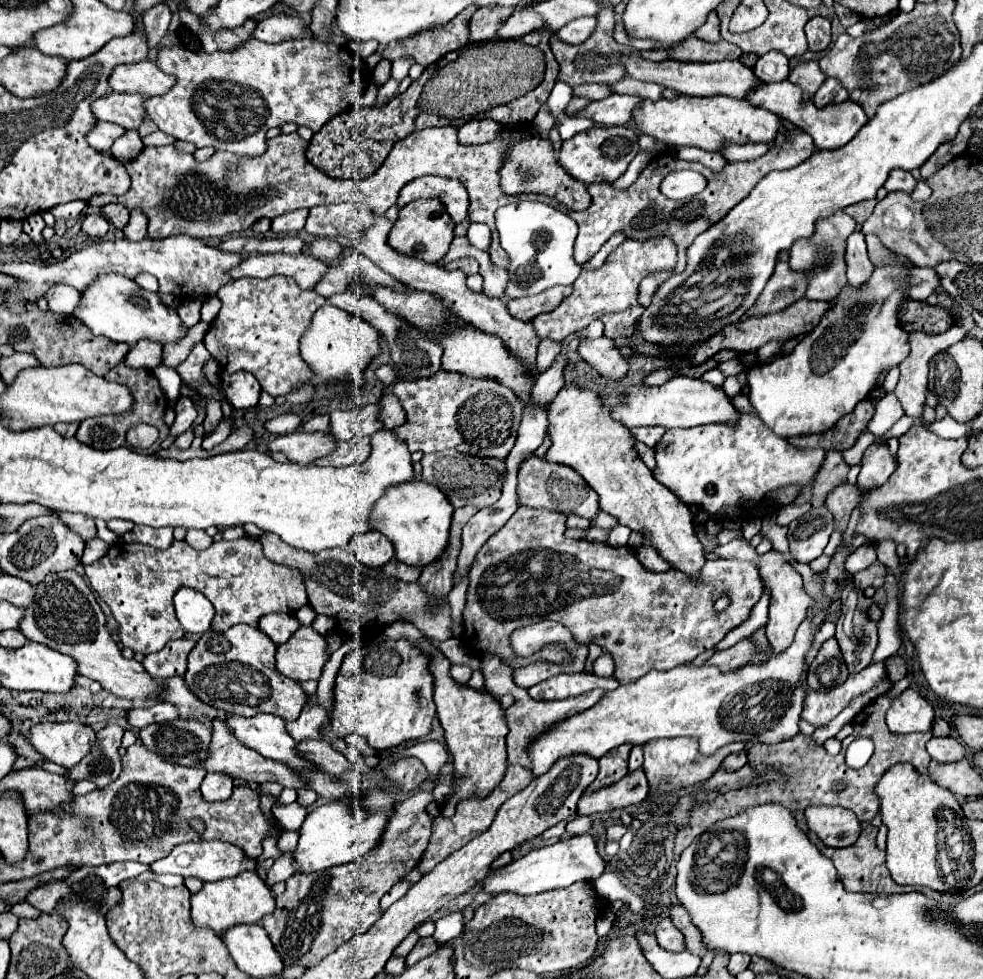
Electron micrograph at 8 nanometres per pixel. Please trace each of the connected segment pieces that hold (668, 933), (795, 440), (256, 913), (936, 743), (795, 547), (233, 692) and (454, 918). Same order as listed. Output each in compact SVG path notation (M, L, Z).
M671 919L659 921L659 925L655 929L655 937L657 937L659 947L663 947L665 951L683 951L685 949L683 935L679 933L679 929L675 929Z
M865 399L851 413L841 417L831 429L827 429L823 433L815 433L815 435L789 437L787 441L793 447L809 447L809 449L811 447L823 447L825 451L833 447L835 451L845 451L845 449L853 447L859 433L865 431L869 419L873 417L873 411L875 411L875 403Z
M243 871L233 879L203 883L203 889L191 895L191 917L193 923L203 927L211 927L215 933L229 929L231 925L239 923L259 923L263 915L273 913L275 897L271 895L269 887L257 877L255 871Z
M931 737L927 741L927 753L939 763L953 763L965 755L965 747L955 737Z
M815 507L803 517L789 523L789 547L791 555L799 563L811 563L829 543L833 533L833 515L827 507Z
M235 625L235 627L227 629L225 633L215 633L215 631L203 633L189 657L185 681L187 681L187 687L203 703L207 703L215 709L221 709L225 713L241 715L241 717L255 717L257 713L273 713L273 715L281 717L283 721L295 721L301 715L301 709L307 705L307 699L309 699L297 681L283 677L275 669L275 643L263 631L247 627L247 625Z
M457 911L457 913L451 913L447 917L441 917L435 925L437 925L435 935L433 935L435 941L437 943L447 942L453 939L453 937L457 937L463 931L463 911Z

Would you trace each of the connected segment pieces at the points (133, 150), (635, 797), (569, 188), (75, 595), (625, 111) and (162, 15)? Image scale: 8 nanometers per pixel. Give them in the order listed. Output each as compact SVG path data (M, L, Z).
M129 129L119 137L119 141L113 143L111 153L119 161L129 161L129 159L137 157L137 153L141 153L141 149L143 149L143 143L141 143L137 129Z
M643 767L627 773L621 781L601 787L589 795L583 795L577 803L579 815L593 815L597 811L613 811L613 809L625 809L629 805L637 805L645 801L649 795L647 777L643 773Z
M531 137L521 143L515 143L503 169L501 169L501 189L505 193L539 193L555 197L559 203L573 211L583 211L589 207L591 197L587 193L587 187L581 181L575 181L563 167L559 167L555 159L555 151L549 139Z
M49 573L41 583L35 585L35 597L23 611L25 615L19 621L19 631L29 641L47 645L53 651L73 657L79 675L99 681L103 689L129 701L145 701L147 697L155 697L161 693L163 681L147 677L147 671L141 663L137 663L135 659L125 659L121 655L121 649L105 629L105 615L97 603L97 597L81 573Z
M607 95L603 101L591 101L585 109L573 113L573 117L587 117L595 121L597 125L613 127L613 125L625 125L631 121L631 109L639 105L639 97L635 95Z
M161 1L159 5L155 5L151 11L143 15L143 25L149 37L149 47L157 47L159 39L165 35L169 27L169 21L171 21L171 11L165 1Z

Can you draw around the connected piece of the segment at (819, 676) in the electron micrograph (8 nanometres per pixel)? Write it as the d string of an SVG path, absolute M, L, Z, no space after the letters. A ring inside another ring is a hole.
M827 639L813 663L809 665L807 673L807 687L809 689L831 689L835 685L841 685L847 679L849 671L843 661L841 649L837 645L837 639Z

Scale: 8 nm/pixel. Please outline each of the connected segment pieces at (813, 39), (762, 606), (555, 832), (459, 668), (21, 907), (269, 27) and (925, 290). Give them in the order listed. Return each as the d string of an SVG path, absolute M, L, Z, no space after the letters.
M813 17L805 25L811 51L825 51L831 45L831 23L825 17Z
M763 585L763 595L761 595L761 599L757 601L757 605L753 607L751 617L749 617L743 625L739 625L737 629L733 629L721 643L717 643L715 649L717 649L717 651L723 651L723 649L727 649L727 647L733 647L733 645L739 643L741 639L749 637L753 631L757 631L759 627L763 627L763 625L767 623L767 609L769 609L769 593L767 593L767 589L765 589L765 585Z
M576 816L574 817L570 817L569 819L562 821L561 823L558 823L557 825L547 829L540 837L543 840L552 838L552 837L557 837L557 838L565 838L565 837L569 837L569 834L566 831L566 825L574 820L576 818Z
M453 665L453 667L449 669L449 675L451 675L451 679L457 681L457 683L467 683L467 681L471 679L471 669L465 667L465 665Z
M17 903L13 909L11 909L11 913L15 913L17 917L27 917L27 919L37 919L39 917L39 911L33 907L33 905L29 905L29 903Z
M273 15L257 23L251 37L265 43L281 43L287 39L303 37L305 21L299 15Z
M913 267L909 271L909 283L905 287L907 297L915 299L915 301L925 301L935 287L939 285L939 277L935 273L935 269L921 269L921 267Z

